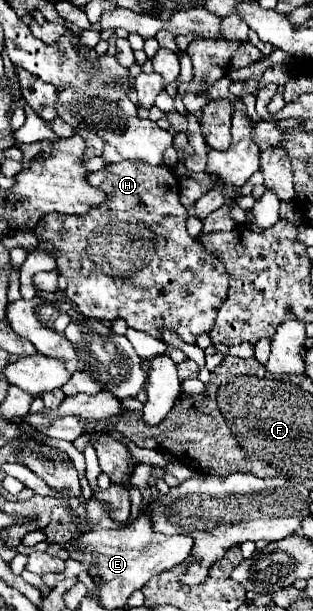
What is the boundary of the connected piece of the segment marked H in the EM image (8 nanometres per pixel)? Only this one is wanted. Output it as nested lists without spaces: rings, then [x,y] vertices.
[[[121,161],[121,163],[109,163],[105,165],[101,171],[95,173],[87,173],[87,183],[101,189],[107,195],[107,201],[99,207],[91,207],[87,213],[83,215],[61,215],[61,213],[49,213],[41,219],[41,223],[33,229],[33,233],[39,239],[39,251],[47,251],[51,255],[55,255],[57,259],[57,269],[59,273],[67,279],[67,297],[77,305],[79,313],[83,313],[89,319],[107,319],[107,321],[115,321],[117,317],[125,319],[129,327],[149,333],[153,337],[159,337],[161,329],[169,327],[173,329],[181,339],[185,339],[185,343],[195,343],[197,335],[207,333],[217,317],[217,309],[219,305],[225,301],[227,297],[227,275],[225,275],[225,267],[221,267],[219,259],[209,257],[209,253],[187,233],[185,229],[185,221],[187,221],[187,209],[181,205],[179,201],[179,179],[177,175],[169,169],[169,167],[153,167],[149,163],[141,163],[141,161]]]

